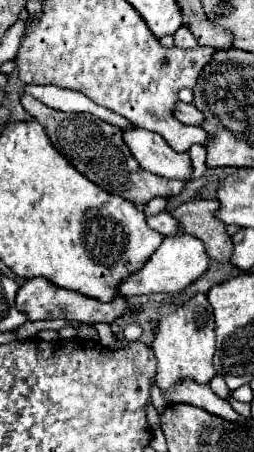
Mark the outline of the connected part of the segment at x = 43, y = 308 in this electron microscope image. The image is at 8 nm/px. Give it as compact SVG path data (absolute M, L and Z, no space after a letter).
M33 278L33 280L27 280L17 290L17 310L27 312L29 320L63 318L63 320L79 320L79 322L85 322L85 324L99 324L99 322L113 324L117 318L125 316L131 310L131 304L123 296L113 298L111 302L101 302L101 300L95 300L95 298L87 298L79 292L67 292L67 290L55 286L53 282L49 282L47 278Z

